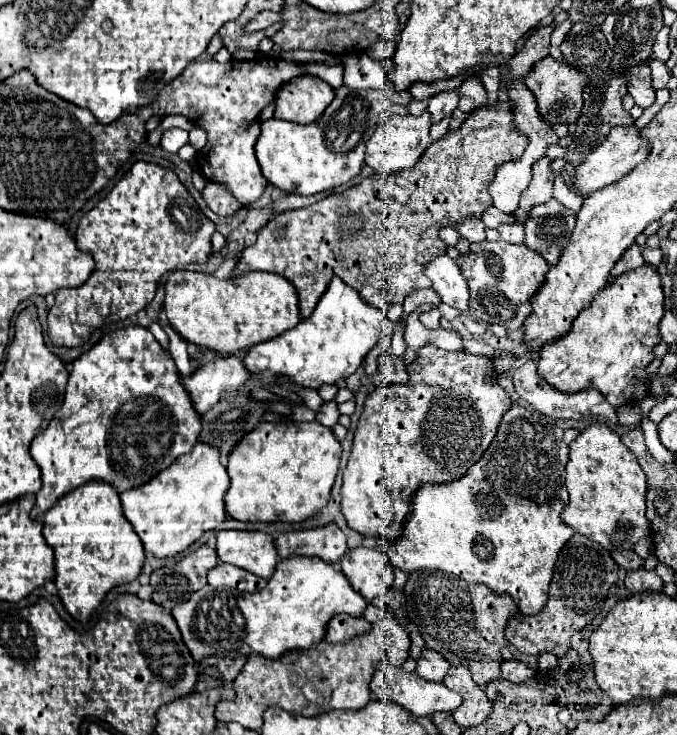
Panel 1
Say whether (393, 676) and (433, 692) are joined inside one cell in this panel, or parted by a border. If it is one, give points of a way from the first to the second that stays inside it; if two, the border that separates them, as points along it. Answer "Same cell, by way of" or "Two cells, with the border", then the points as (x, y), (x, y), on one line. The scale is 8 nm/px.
Same cell, by way of (413, 689)

